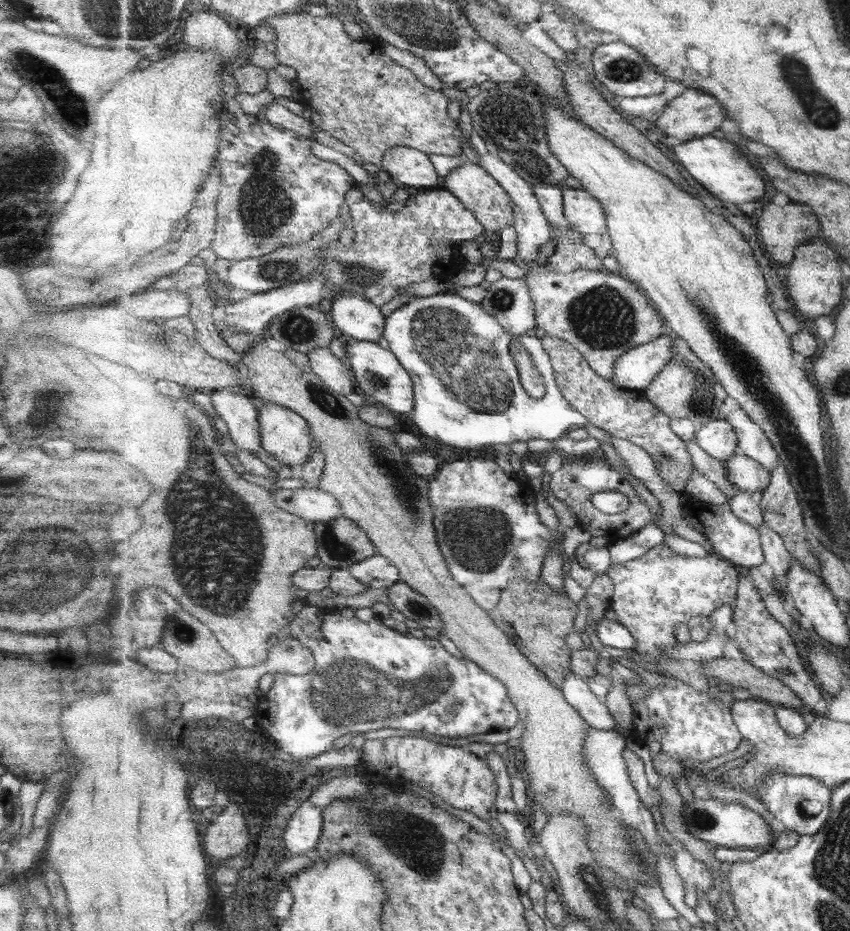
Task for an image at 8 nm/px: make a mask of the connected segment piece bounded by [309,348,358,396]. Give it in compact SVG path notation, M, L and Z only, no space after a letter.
M329 348L316 349L309 353L312 370L315 371L328 388L336 395L349 396L357 392L353 370L345 366L341 358L337 358Z

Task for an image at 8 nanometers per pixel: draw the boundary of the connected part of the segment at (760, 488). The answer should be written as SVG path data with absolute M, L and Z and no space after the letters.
M736 452L727 460L725 470L728 481L735 488L742 492L750 490L756 497L764 492L772 480L772 471L743 452Z

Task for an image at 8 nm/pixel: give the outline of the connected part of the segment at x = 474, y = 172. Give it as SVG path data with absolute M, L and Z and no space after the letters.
M466 162L460 167L451 170L444 177L445 189L452 191L457 198L464 203L464 206L472 211L480 220L480 224L485 226L487 231L501 234L507 226L513 226L516 221L514 207L515 204L505 187L489 174L488 170L479 164Z

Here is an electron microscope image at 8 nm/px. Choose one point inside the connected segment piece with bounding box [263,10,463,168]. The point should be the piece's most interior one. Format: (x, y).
(352, 90)

